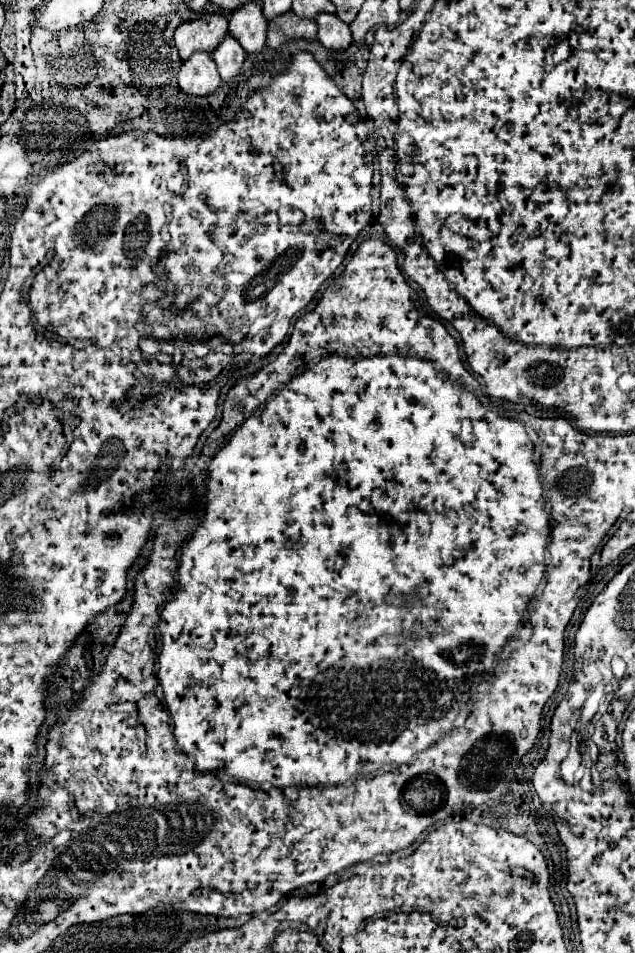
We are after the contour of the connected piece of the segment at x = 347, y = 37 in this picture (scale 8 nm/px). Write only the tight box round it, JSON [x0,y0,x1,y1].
[317,13,353,51]

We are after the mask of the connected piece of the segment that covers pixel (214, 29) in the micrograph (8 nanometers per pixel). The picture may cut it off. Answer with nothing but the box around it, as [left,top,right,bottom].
[175,13,227,61]

